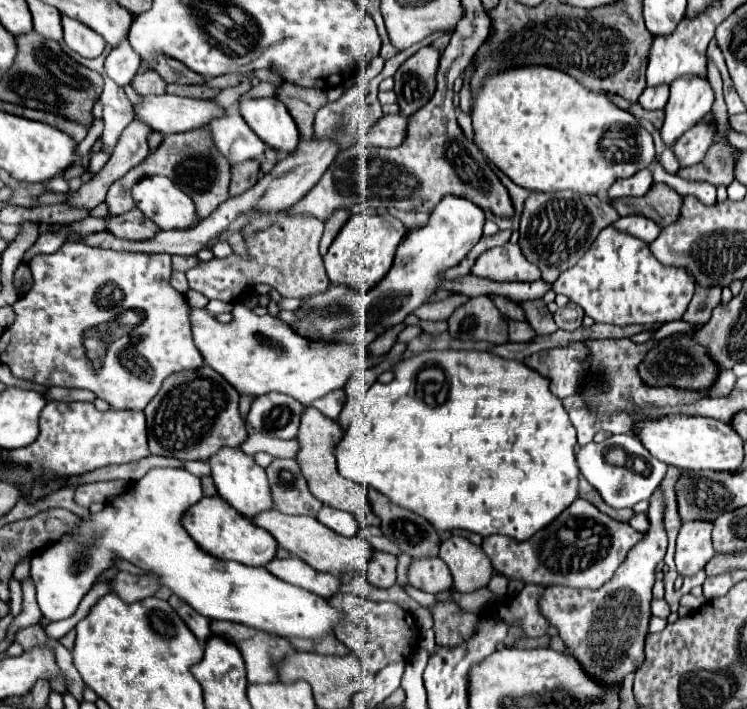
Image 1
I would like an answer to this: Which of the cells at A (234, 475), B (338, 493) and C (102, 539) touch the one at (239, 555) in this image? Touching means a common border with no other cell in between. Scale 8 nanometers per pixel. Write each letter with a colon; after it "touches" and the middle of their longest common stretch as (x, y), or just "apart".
A: touches (232, 506)
B: apart
C: touches (206, 551)

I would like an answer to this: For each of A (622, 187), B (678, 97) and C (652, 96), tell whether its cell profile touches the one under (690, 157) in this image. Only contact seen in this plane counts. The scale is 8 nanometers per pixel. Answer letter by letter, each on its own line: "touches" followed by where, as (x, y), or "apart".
A: apart
B: touches (685, 132)
C: apart

